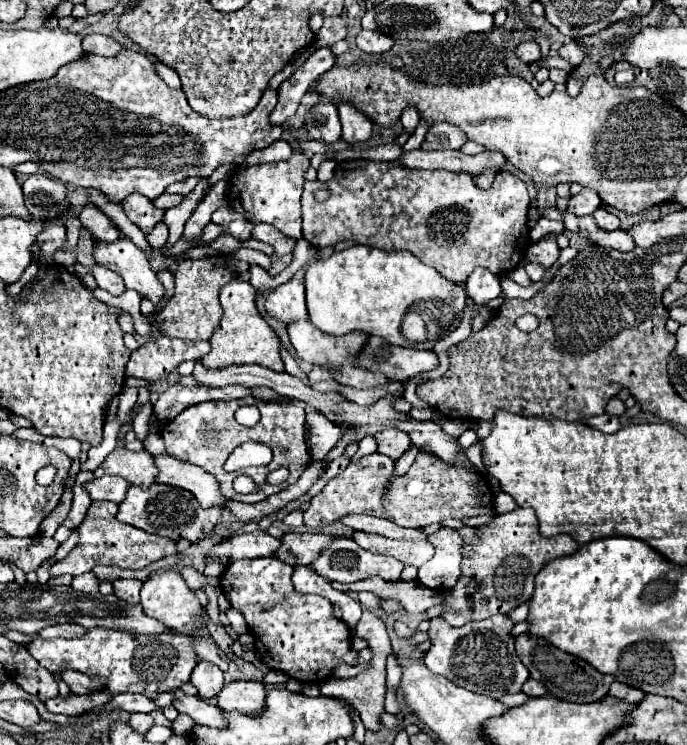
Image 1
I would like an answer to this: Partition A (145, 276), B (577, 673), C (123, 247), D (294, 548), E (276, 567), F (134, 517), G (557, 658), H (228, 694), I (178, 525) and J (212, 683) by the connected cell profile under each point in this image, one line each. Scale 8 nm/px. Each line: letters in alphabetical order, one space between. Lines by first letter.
A C
B G
D
E
F I
H
J

